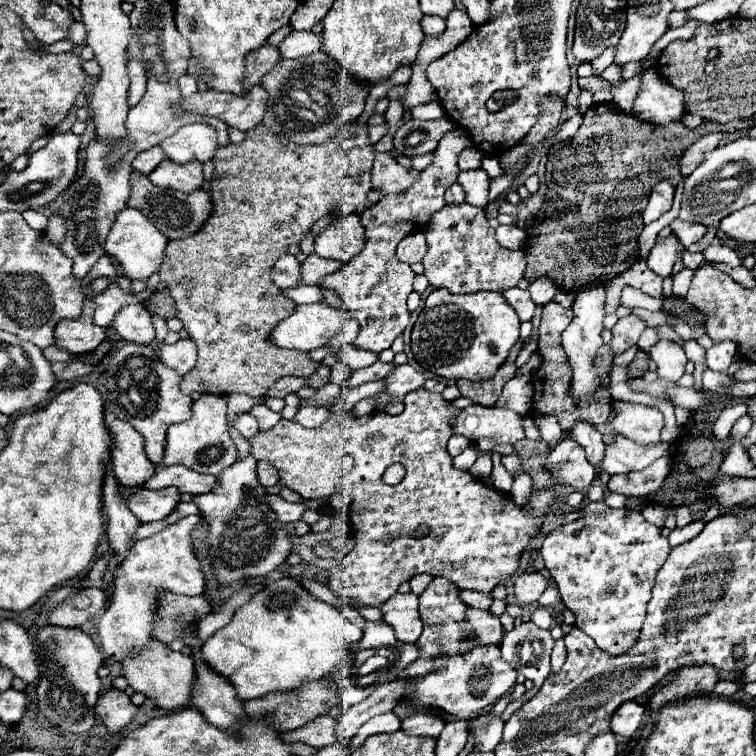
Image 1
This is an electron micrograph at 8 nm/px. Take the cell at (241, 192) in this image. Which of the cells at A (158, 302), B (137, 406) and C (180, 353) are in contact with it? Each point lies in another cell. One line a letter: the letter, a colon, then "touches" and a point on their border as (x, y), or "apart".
A: touches (173, 299)
B: touches (181, 390)
C: touches (197, 356)

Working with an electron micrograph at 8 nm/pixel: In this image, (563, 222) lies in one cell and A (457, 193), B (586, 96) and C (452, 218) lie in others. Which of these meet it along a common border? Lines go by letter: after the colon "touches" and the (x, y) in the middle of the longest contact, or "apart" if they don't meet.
A: apart
B: touches (588, 109)
C: touches (525, 261)

